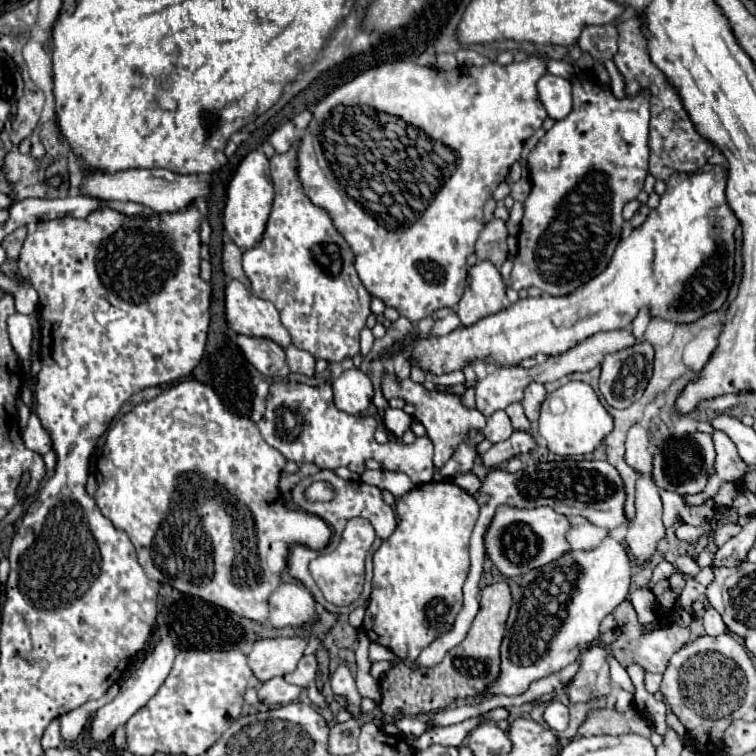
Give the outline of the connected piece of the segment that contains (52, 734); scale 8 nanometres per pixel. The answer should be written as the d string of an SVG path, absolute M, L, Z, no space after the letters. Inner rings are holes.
M58 720L50 722L50 726L46 728L44 736L42 736L42 748L48 750L48 748L56 748L60 746L62 738L60 738L60 726L58 726Z

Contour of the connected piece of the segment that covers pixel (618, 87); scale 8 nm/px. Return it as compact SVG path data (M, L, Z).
M606 60L604 66L606 66L606 70L608 70L610 78L612 78L610 89L613 95L616 96L616 98L624 98L624 78L620 76L620 72L616 70L616 66L614 66L612 60Z

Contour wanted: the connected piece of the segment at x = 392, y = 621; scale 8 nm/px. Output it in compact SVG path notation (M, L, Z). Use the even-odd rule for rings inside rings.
M428 482L412 488L396 504L398 526L374 554L374 580L370 604L364 616L368 638L392 650L400 660L414 662L418 654L444 630L448 630L462 608L462 586L470 568L470 536L478 520L476 500L454 482Z

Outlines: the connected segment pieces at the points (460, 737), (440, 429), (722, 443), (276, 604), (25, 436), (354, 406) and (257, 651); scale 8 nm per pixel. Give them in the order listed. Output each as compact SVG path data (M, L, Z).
M483 716L470 718L470 720L464 720L460 724L454 724L454 726L438 726L438 728L432 728L432 730L426 730L422 736L418 736L412 744L414 751L424 750L428 748L430 744L442 744L442 746L462 746L466 736L470 734L472 728L476 728L480 722L484 722Z
M388 374L384 376L381 388L387 400L397 397L404 398L406 402L410 402L410 404L416 406L416 420L424 424L424 428L426 428L426 432L428 432L428 438L430 438L432 444L434 444L434 466L436 466L436 468L442 468L442 466L448 462L448 458L454 454L456 446L466 438L466 432L468 432L470 428L478 428L478 430L484 428L486 418L484 418L478 410L468 410L468 408L464 408L464 404L460 402L458 396L428 392L422 384L414 384L412 380L398 382L394 376L388 376Z
M714 432L714 446L716 446L716 474L710 476L708 486L704 492L694 494L690 498L686 498L690 504L702 504L708 496L718 492L720 482L728 480L728 482L738 482L744 472L746 472L746 464L742 462L742 458L736 452L734 442L724 434L724 432Z
M280 584L270 596L270 624L274 628L302 626L316 616L316 602L300 584Z
M32 414L29 417L28 426L22 432L22 442L24 442L24 446L28 450L32 450L32 452L36 452L40 456L44 456L46 452L50 452L52 440L50 440L48 432L42 428L42 424L40 424L40 420L38 420L36 414Z
M346 370L332 382L336 408L348 414L362 414L372 404L374 386L360 370Z
M274 638L274 640L258 640L248 654L248 664L254 676L260 682L266 682L274 676L286 676L292 672L302 658L306 648L304 638Z

